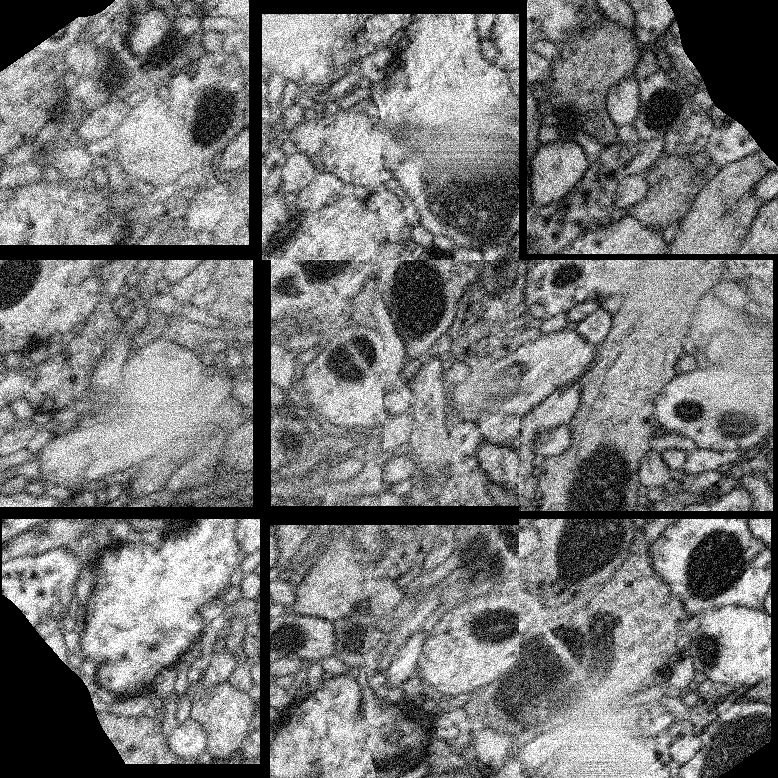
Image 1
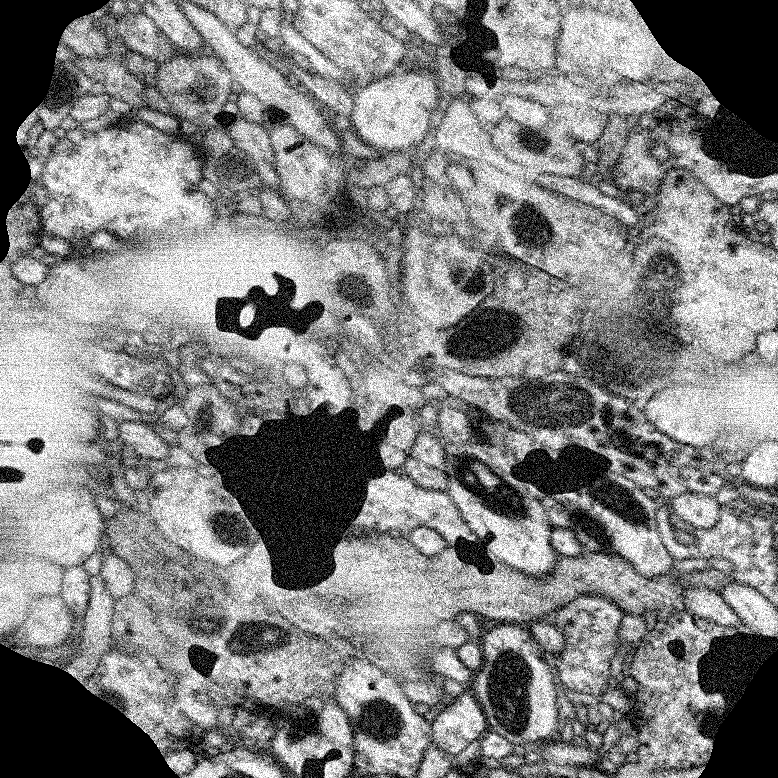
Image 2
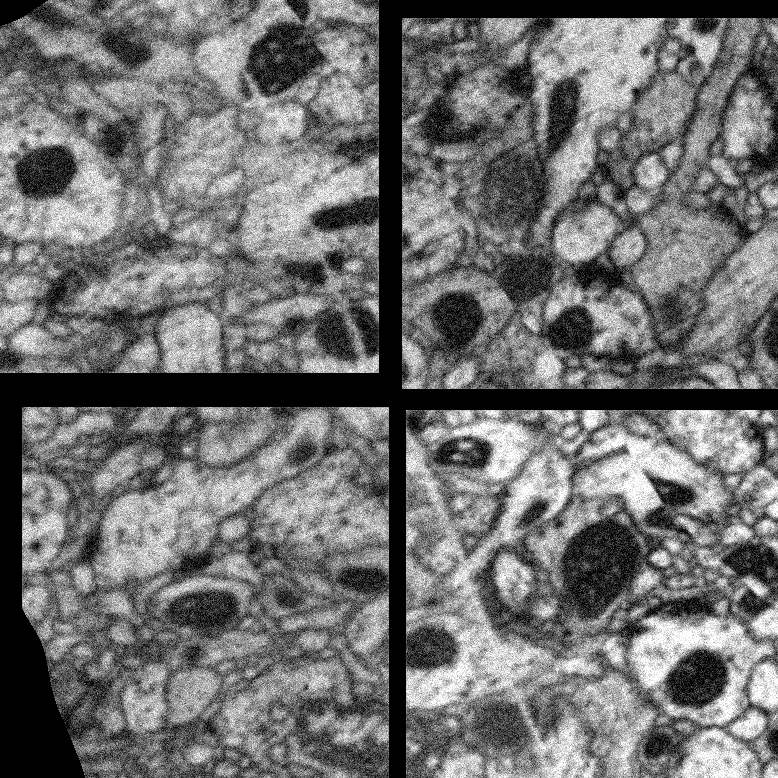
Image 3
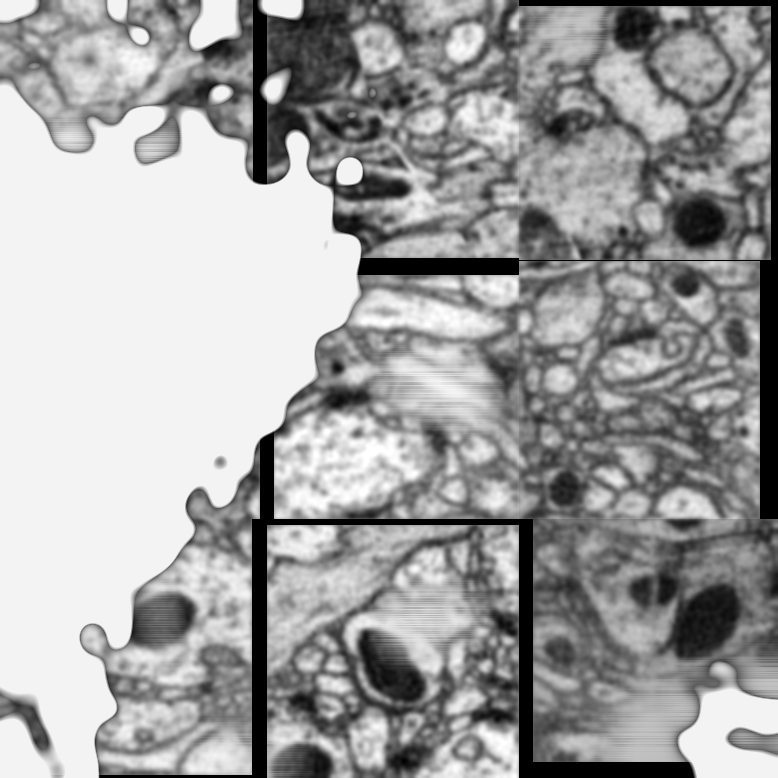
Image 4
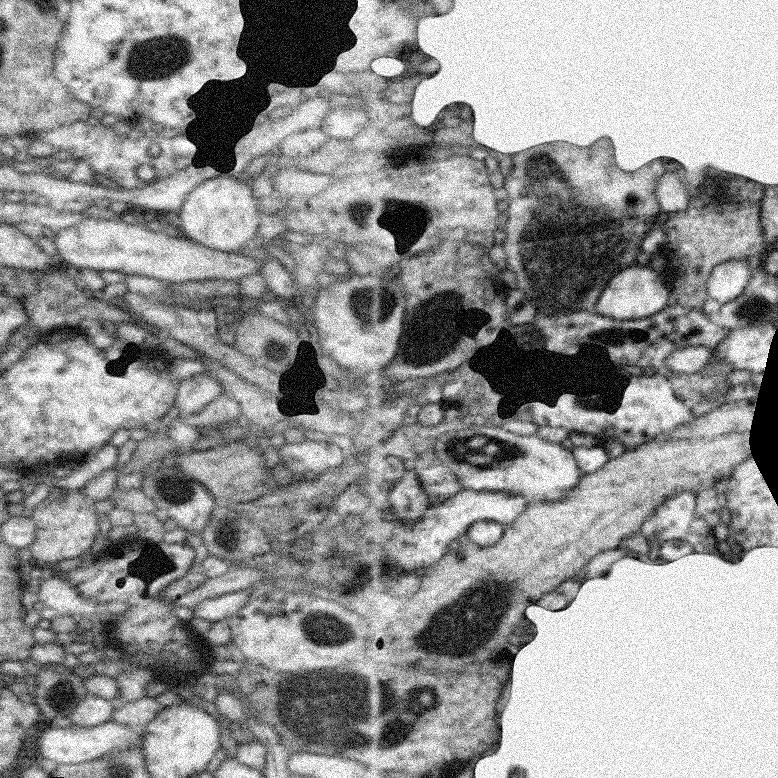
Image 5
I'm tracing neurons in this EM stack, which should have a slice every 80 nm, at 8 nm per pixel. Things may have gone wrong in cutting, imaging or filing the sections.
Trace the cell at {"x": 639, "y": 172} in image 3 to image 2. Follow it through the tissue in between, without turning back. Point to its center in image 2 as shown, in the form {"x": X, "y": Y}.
{"x": 772, "y": 464}

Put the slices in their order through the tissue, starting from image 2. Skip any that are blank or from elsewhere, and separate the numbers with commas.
2, 4, 5, 1, 3

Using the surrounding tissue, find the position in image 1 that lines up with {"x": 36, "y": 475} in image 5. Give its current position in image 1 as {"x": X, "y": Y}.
{"x": 166, "y": 686}

